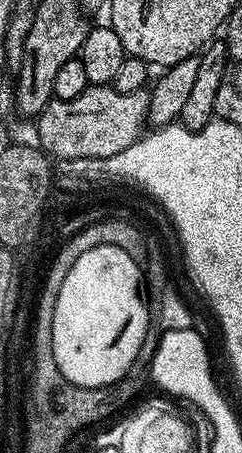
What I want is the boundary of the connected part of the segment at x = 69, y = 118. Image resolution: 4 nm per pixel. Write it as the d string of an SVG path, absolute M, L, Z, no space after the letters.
M87 86L76 98L71 100L53 99L46 109L36 117L38 125L38 143L47 157L55 156L58 162L78 159L104 159L120 154L129 144L143 135L142 123L145 125L150 111L149 91L136 94L120 94L113 86Z

